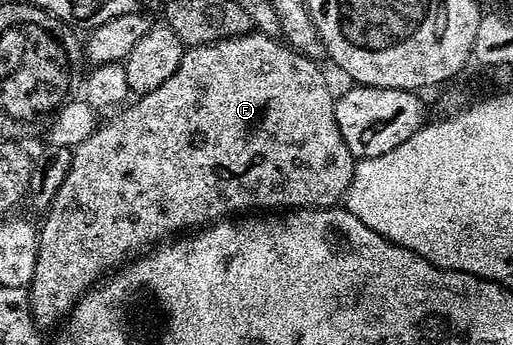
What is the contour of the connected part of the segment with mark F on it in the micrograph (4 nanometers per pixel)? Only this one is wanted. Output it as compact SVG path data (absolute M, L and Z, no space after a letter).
M261 32L236 34L203 46L191 46L183 53L180 68L176 68L176 72L172 72L172 76L168 76L168 80L164 80L160 88L134 100L138 102L131 101L125 109L118 112L123 114L116 115L111 122L103 121L92 132L92 136L88 136L88 140L73 147L74 159L68 168L68 176L64 176L60 192L56 192L50 202L50 209L45 211L43 218L46 219L40 222L36 272L28 287L35 323L43 328L60 321L62 317L63 321L73 311L78 299L87 290L97 286L107 272L123 265L131 256L141 255L171 236L181 235L191 228L202 228L239 212L282 212L287 208L337 207L345 199L346 189L350 187L356 159L348 144L344 144L344 136L340 136L340 128L334 115L336 94L335 91L330 91L318 65L315 59L307 58L305 54L283 44L278 38L269 38Z

